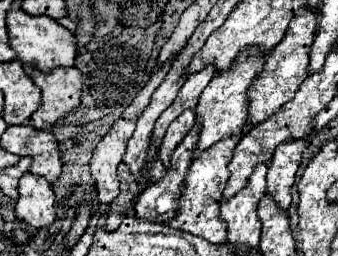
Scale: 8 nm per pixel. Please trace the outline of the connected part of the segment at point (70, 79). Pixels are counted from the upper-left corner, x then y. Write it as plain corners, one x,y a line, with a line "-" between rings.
25,66
29,76
41,88
41,106
31,116
31,124
37,130
51,130
59,118
65,118
81,104
83,72
77,68
55,68
51,74
43,74
33,66

